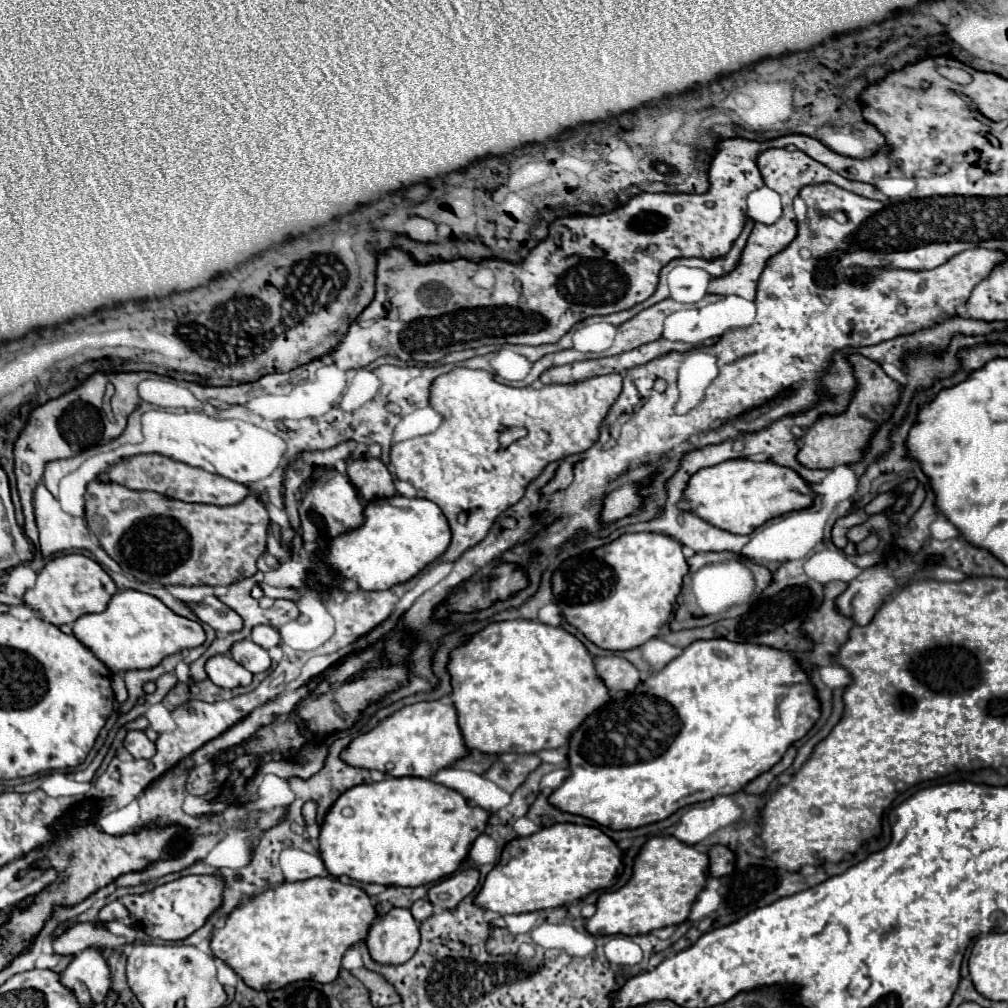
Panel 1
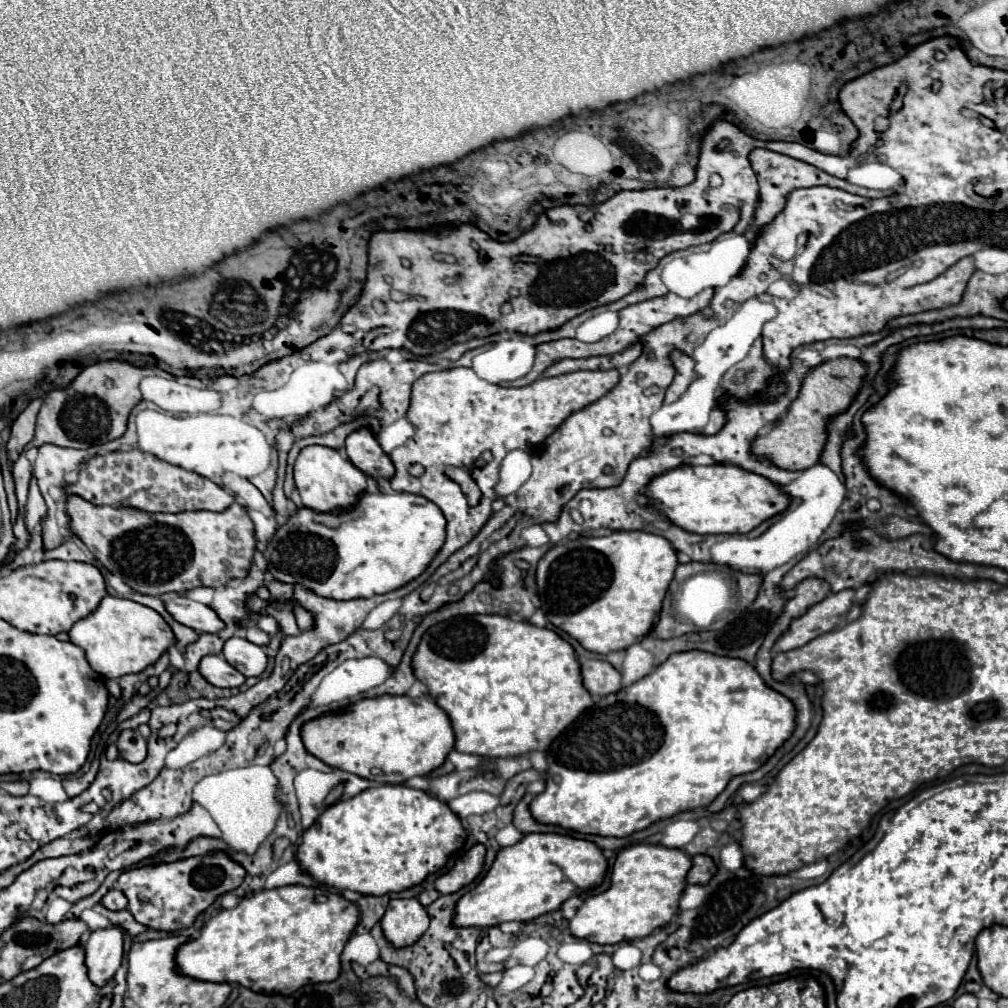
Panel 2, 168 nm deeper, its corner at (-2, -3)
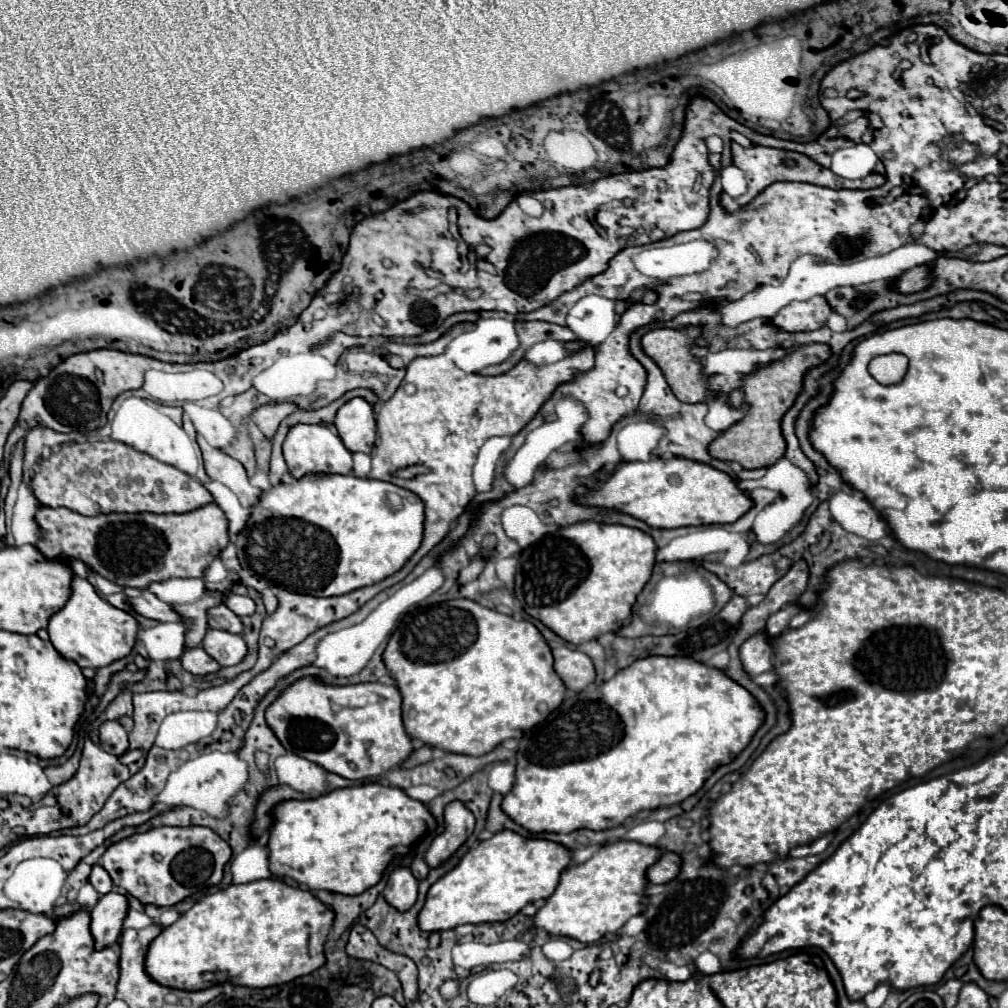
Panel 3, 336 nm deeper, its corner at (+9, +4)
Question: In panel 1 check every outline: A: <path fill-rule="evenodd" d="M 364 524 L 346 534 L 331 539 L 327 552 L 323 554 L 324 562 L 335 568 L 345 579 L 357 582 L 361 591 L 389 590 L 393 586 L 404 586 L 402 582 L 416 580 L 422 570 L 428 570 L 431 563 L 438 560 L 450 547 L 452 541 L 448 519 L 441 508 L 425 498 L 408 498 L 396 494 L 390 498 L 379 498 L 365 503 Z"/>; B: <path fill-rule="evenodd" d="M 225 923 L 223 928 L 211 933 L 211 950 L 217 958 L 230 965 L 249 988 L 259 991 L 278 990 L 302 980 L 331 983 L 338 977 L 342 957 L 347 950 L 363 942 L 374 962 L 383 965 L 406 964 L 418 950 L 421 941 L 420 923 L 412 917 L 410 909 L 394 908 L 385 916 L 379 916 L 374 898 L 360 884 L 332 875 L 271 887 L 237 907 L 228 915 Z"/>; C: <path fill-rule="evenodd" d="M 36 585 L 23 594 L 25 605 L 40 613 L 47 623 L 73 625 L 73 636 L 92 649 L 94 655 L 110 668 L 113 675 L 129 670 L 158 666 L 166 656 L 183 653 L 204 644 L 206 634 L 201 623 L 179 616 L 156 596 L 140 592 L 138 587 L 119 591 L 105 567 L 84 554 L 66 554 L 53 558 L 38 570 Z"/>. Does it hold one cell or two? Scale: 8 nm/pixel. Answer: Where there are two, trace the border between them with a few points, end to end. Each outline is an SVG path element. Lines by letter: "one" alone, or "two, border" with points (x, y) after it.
A: one
B: two, border (379, 916), (369, 927), (364, 941)
C: two, border (119, 591), (109, 600), (102, 611), (84, 613), (71, 623)

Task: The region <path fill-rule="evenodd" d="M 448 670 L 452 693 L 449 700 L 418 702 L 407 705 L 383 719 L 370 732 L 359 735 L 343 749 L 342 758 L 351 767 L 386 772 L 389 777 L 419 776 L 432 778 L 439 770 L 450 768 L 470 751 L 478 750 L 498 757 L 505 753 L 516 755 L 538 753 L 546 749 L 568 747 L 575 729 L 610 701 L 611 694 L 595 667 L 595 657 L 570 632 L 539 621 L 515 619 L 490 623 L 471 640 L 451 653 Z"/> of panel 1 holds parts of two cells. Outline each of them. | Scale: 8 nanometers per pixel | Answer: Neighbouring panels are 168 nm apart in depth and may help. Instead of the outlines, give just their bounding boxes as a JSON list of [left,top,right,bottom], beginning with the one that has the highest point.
[[448,618,611,757],[342,700,470,778]]

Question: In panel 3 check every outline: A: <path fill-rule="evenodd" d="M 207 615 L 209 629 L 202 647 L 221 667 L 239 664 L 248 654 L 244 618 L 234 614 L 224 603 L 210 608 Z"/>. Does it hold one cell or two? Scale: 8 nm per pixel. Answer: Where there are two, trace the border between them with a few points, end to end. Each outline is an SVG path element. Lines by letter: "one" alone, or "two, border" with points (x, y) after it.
A: two, border (209, 628), (225, 629), (232, 633), (243, 635)

